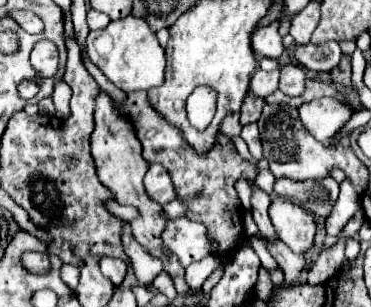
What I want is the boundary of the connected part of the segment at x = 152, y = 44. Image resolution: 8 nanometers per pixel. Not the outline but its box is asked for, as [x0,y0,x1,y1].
[86,16,166,92]

